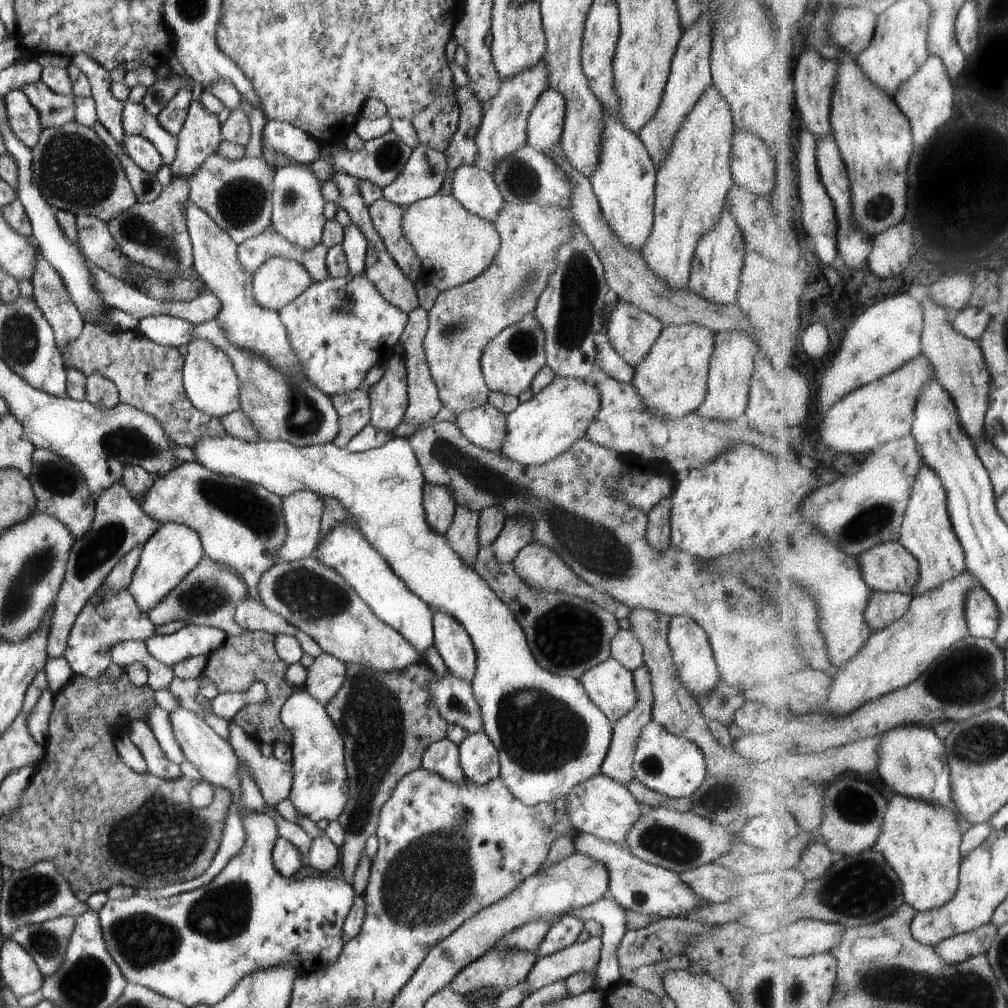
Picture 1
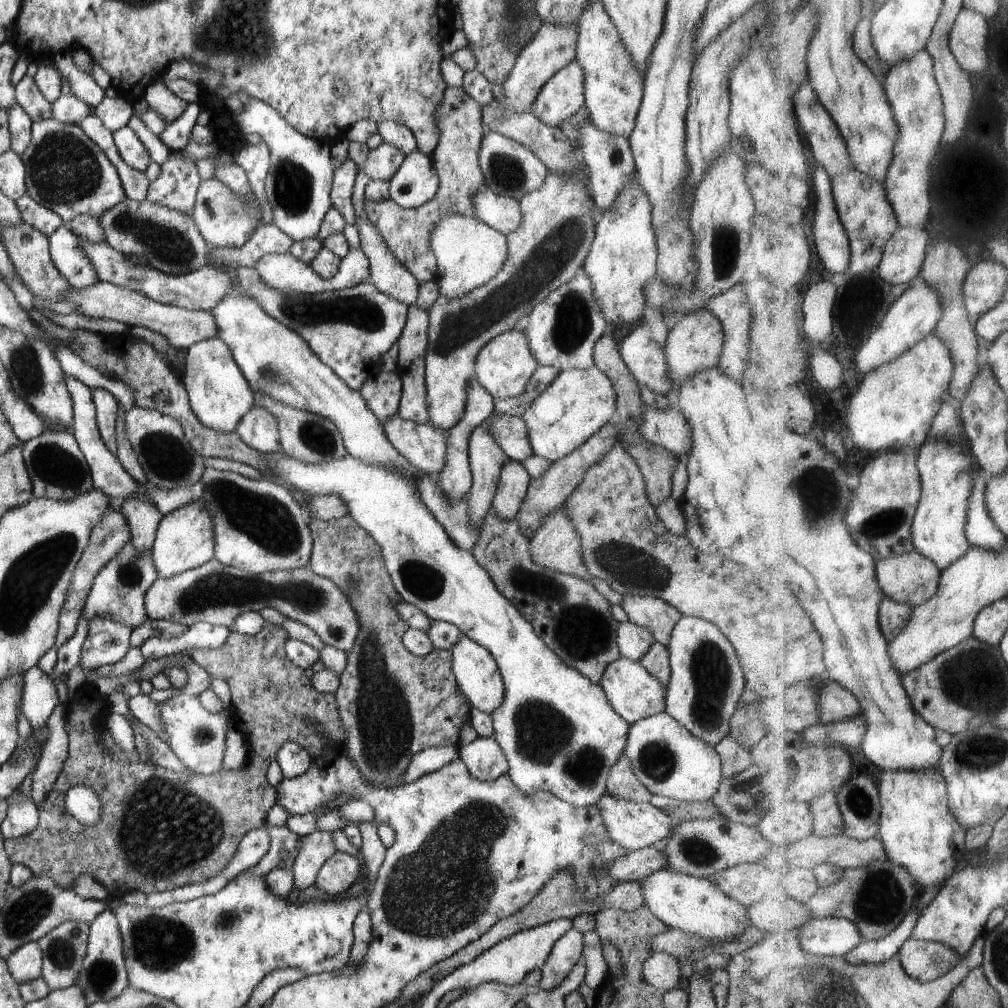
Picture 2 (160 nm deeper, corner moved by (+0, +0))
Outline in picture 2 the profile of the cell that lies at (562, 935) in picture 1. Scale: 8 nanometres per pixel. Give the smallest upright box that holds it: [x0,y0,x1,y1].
[537,927,583,991]

